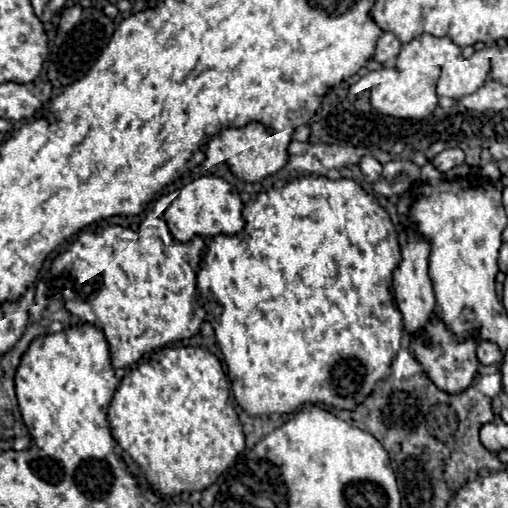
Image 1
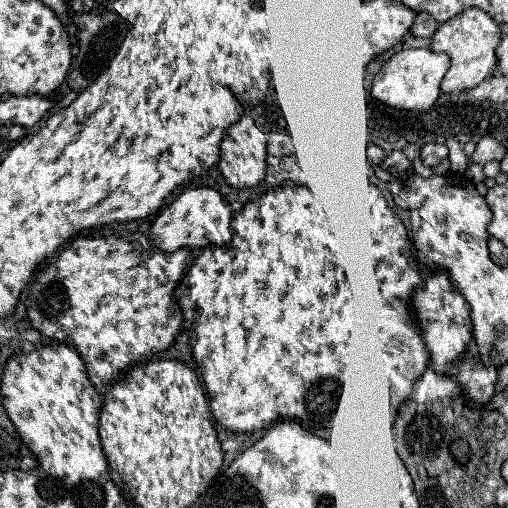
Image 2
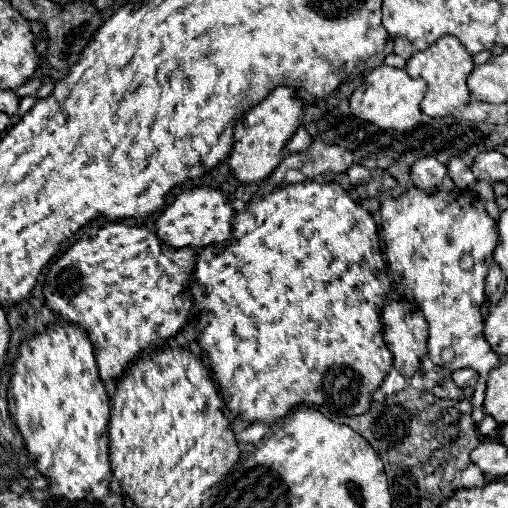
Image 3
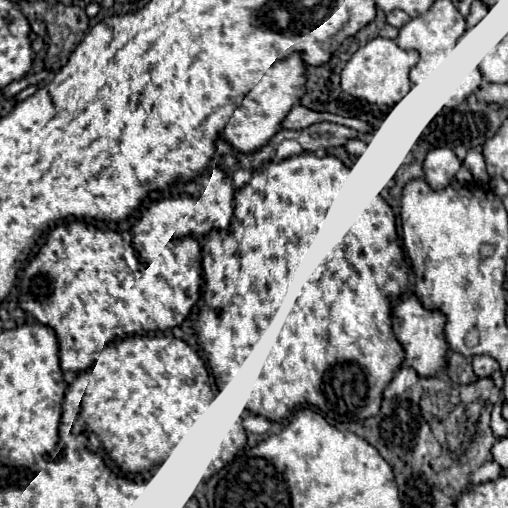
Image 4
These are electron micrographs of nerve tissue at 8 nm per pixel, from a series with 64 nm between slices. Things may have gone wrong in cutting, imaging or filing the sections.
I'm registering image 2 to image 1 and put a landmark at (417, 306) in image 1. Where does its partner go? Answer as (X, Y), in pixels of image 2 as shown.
(447, 321)

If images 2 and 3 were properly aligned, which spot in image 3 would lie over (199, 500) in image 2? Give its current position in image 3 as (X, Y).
(214, 497)

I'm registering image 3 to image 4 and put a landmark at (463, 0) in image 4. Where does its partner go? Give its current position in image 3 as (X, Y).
(470, 37)

